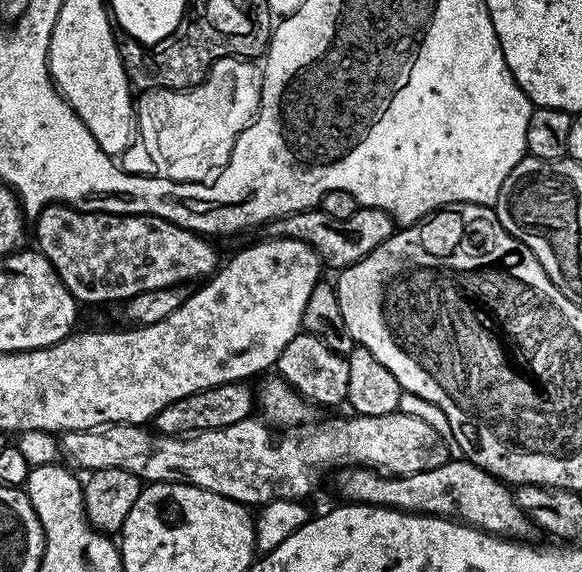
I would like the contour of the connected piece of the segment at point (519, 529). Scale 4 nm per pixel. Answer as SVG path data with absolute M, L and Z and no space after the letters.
M463 457L453 458L438 469L403 477L385 477L359 465L337 470L335 475L341 500L350 503L396 507L400 511L414 511L417 515L442 515L445 519L468 523L479 531L489 531L492 535L502 535L517 541L533 538L534 524L516 504L513 488Z

